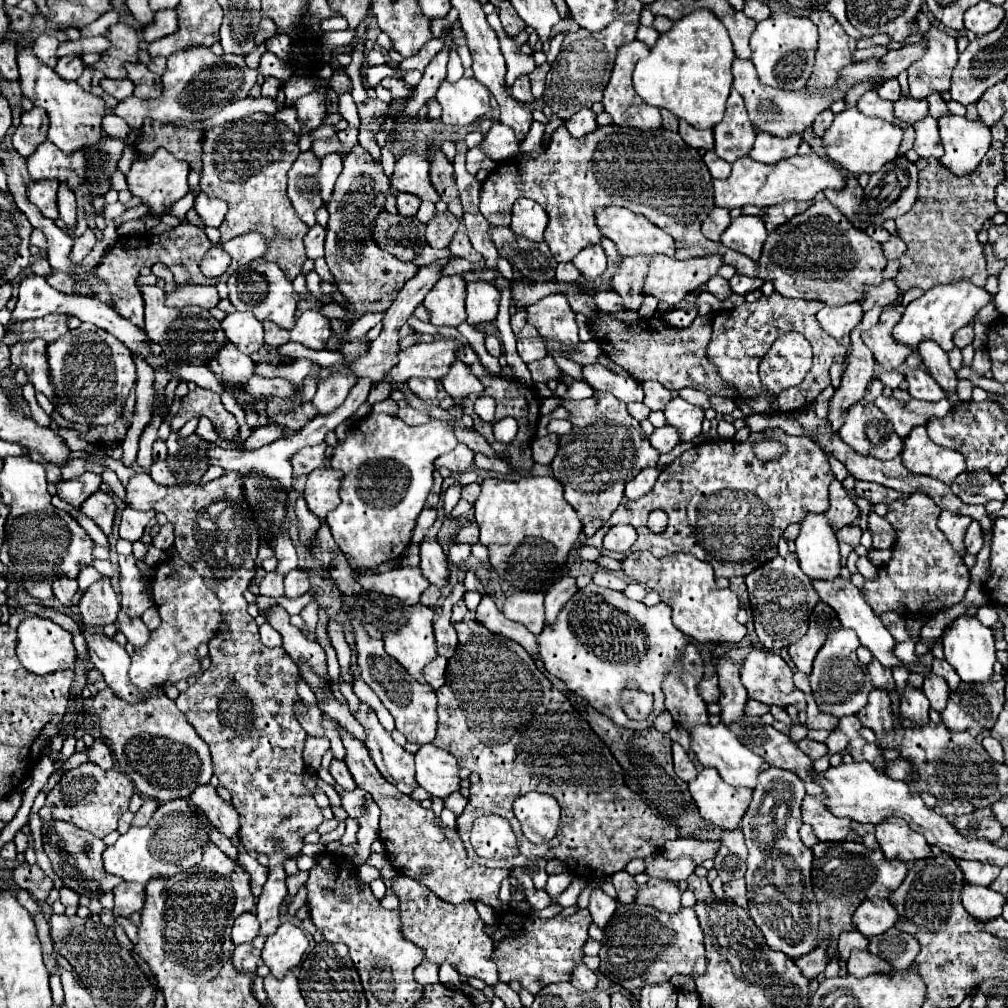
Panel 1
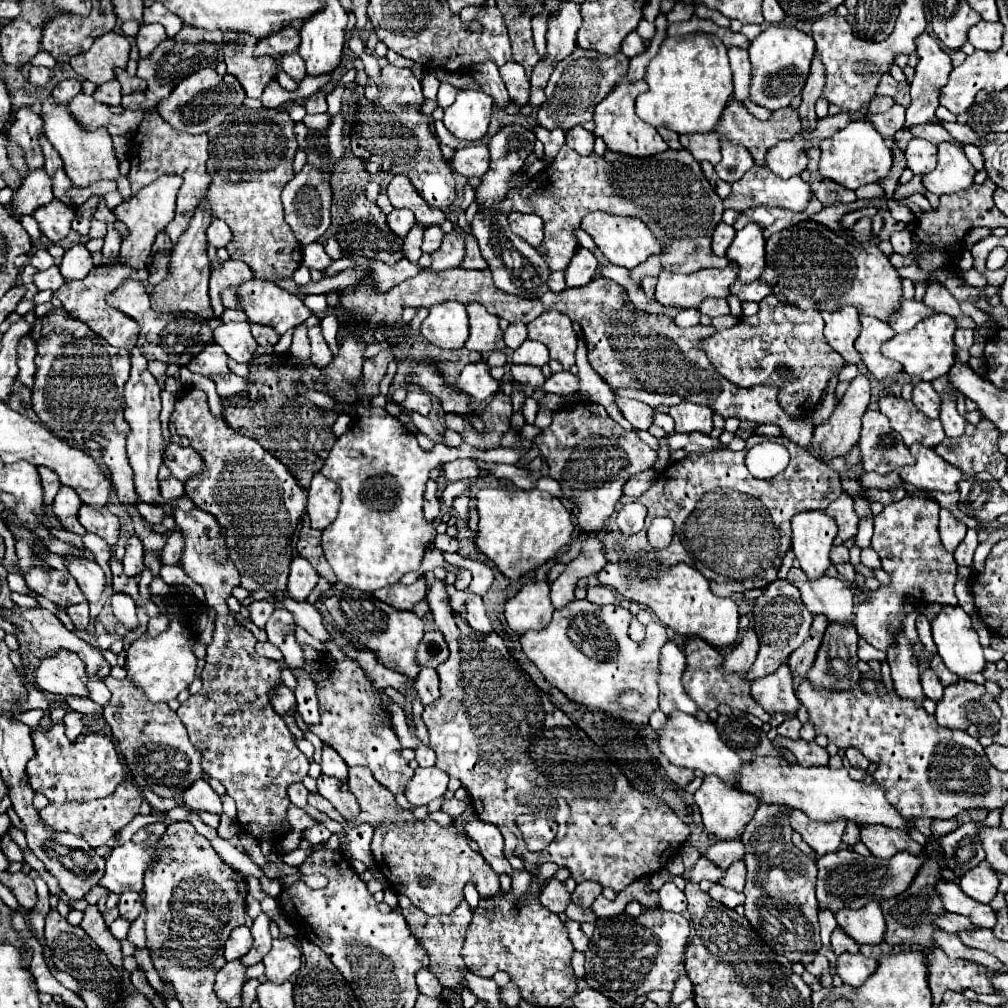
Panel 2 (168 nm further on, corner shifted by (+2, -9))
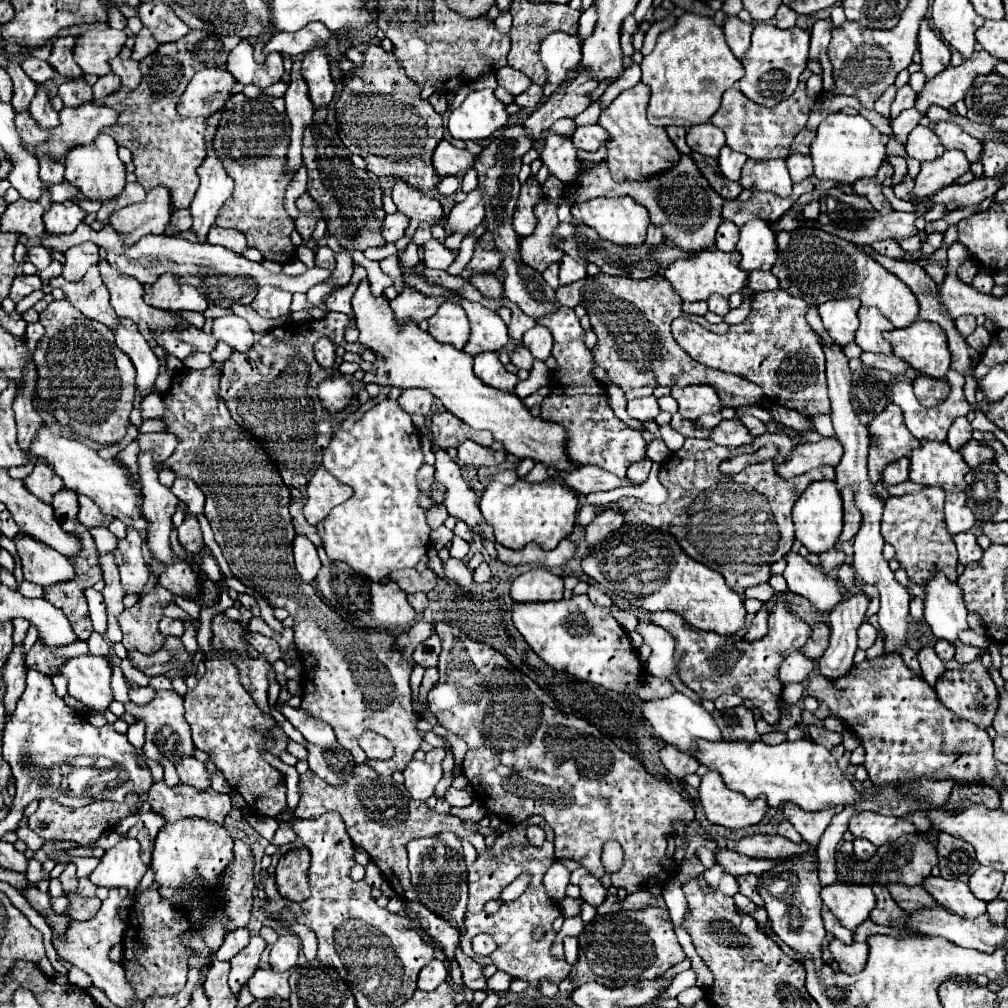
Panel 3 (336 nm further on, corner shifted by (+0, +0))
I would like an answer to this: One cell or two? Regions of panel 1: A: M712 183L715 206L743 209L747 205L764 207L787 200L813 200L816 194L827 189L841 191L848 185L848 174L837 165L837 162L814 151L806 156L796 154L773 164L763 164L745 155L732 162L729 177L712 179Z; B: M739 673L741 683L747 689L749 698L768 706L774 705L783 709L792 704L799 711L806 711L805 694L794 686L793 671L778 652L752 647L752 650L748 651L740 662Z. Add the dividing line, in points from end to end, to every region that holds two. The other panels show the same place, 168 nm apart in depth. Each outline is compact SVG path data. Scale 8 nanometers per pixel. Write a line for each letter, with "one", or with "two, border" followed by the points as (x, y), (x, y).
A: one
B: one

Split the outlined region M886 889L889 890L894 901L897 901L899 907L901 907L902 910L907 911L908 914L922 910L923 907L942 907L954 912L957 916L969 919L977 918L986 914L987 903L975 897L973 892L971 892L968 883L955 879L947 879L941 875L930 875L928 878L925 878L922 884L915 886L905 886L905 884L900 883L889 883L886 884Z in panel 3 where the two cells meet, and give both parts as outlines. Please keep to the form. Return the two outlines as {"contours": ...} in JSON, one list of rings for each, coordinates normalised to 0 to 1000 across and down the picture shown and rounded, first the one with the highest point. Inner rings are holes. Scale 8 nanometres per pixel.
{"contours":[[[[925,869],[915,875],[918,883],[934,897],[935,901],[942,903],[955,911],[969,911],[978,907],[979,896],[967,890],[960,876],[937,869]]],[[[882,876],[879,877],[879,882],[882,883],[887,894],[890,894],[892,900],[901,907],[915,903],[916,900],[934,900],[934,897],[926,892],[915,877],[898,879],[893,876]]]]}

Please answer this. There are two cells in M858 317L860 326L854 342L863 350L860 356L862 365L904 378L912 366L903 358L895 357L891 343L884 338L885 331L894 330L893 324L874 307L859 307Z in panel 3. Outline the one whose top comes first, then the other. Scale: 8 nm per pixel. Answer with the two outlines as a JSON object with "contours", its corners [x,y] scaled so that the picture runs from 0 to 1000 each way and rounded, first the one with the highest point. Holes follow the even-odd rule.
{"contours":[[[[852,305],[851,314],[853,323],[847,339],[852,345],[856,349],[884,352],[886,346],[878,337],[877,330],[887,327],[886,321],[867,305]]],[[[865,349],[854,350],[854,359],[857,363],[863,363],[863,365],[871,365],[879,367],[880,369],[887,371],[889,375],[897,375],[898,369],[905,365],[899,357],[896,355],[888,354],[888,351],[877,352],[869,351]]]]}

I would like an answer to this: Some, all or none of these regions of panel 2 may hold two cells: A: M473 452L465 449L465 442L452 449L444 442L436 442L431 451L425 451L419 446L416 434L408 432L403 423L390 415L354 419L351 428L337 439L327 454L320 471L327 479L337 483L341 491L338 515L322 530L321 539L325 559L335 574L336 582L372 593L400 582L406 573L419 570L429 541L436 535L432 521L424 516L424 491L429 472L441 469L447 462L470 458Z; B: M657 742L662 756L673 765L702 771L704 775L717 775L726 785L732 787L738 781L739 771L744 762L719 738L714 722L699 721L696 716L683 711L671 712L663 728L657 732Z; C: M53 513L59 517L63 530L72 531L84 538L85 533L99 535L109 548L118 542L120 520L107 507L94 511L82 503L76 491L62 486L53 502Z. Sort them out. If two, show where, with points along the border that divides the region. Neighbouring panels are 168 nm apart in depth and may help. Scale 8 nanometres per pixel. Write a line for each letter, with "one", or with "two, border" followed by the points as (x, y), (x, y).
A: one
B: one
C: two, border (84, 504), (77, 511), (77, 520), (88, 531)

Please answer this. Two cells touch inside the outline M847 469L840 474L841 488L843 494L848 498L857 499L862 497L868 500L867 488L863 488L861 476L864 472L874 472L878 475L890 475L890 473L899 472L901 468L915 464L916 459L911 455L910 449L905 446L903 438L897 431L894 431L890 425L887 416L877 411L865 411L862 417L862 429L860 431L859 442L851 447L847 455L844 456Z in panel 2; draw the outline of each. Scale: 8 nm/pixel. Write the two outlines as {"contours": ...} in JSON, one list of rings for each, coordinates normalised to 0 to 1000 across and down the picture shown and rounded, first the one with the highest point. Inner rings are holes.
{"contours":[[[[858,408],[852,438],[857,468],[883,471],[908,460],[909,455],[898,442],[896,435],[883,422],[880,413],[870,408]]],[[[850,440],[844,443],[840,451],[837,452],[837,455],[840,465],[833,470],[836,490],[840,491],[844,496],[850,495],[850,493],[861,496],[859,491],[861,485],[856,484],[854,479],[854,472],[857,469],[857,465],[855,453],[853,453],[853,445],[850,443]]]]}

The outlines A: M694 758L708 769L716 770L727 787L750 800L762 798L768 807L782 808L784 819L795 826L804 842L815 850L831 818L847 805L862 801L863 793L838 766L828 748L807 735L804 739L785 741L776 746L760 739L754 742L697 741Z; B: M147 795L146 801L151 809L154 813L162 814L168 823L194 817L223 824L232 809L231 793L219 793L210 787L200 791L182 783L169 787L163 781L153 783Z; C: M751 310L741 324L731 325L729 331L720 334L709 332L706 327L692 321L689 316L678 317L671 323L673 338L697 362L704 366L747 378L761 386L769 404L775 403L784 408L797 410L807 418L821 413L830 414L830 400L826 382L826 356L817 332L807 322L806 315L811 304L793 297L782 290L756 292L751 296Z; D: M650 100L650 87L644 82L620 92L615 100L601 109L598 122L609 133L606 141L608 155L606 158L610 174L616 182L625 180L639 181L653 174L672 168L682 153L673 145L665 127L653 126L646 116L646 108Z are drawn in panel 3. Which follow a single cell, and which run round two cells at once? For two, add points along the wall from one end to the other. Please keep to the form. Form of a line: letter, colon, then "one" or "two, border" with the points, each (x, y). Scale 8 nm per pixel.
A: two, border (844, 806), (837, 804), (825, 809), (810, 811), (792, 802), (786, 802), (782, 807)
B: one
C: one
D: one

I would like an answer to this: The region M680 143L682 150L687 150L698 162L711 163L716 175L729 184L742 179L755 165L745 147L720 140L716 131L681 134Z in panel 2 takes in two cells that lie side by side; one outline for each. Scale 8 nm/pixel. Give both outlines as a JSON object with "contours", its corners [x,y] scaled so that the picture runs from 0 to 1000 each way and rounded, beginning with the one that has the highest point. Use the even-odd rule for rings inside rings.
{"contours":[[[[710,130],[675,134],[677,149],[682,149],[692,161],[702,160],[711,164],[716,158],[714,138]]],[[[714,139],[714,144],[716,158],[708,164],[710,174],[720,182],[729,182],[737,177],[749,161],[739,146],[718,139]]]]}

